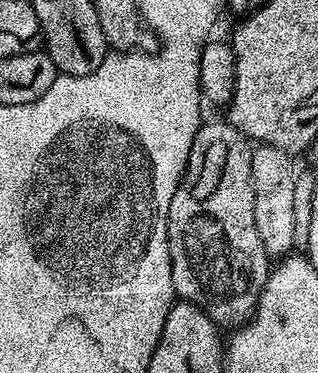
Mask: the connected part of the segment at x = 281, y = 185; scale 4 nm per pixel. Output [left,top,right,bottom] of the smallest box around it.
[251,145,298,258]

